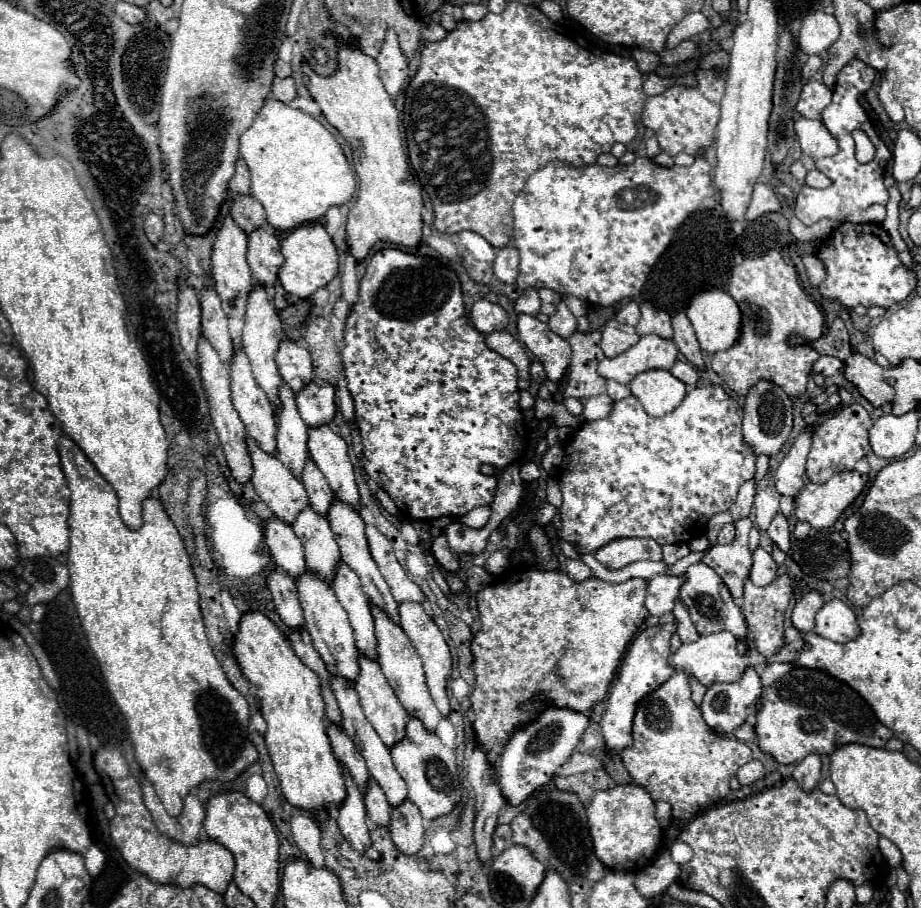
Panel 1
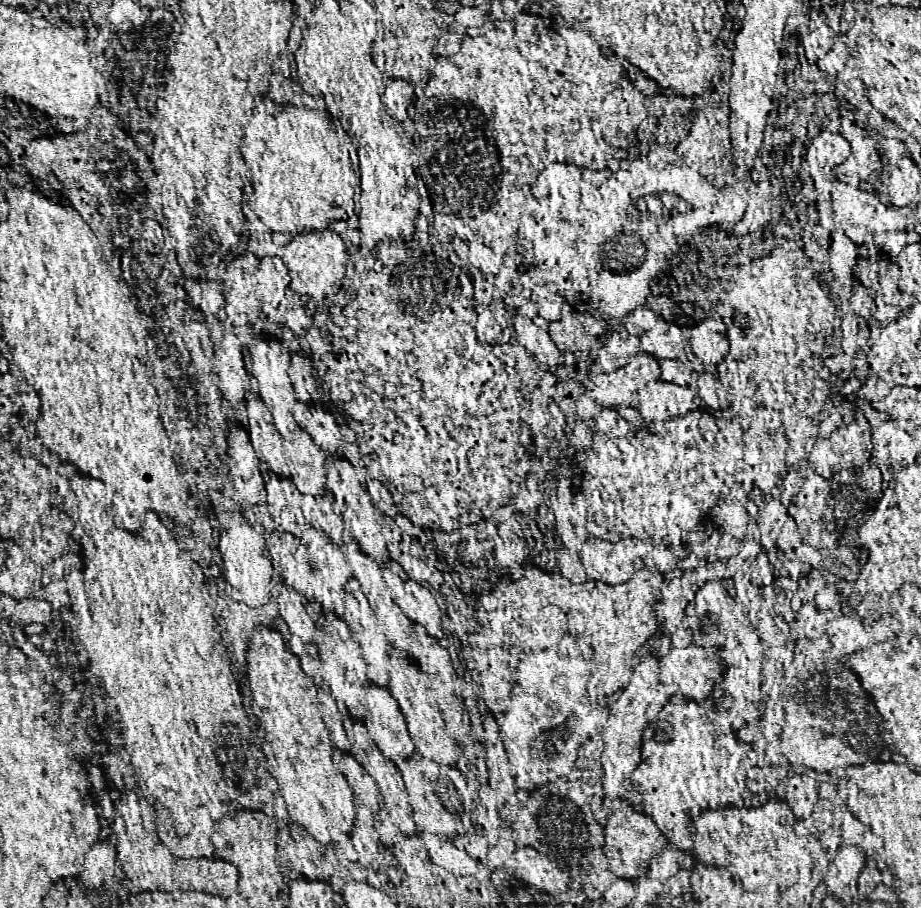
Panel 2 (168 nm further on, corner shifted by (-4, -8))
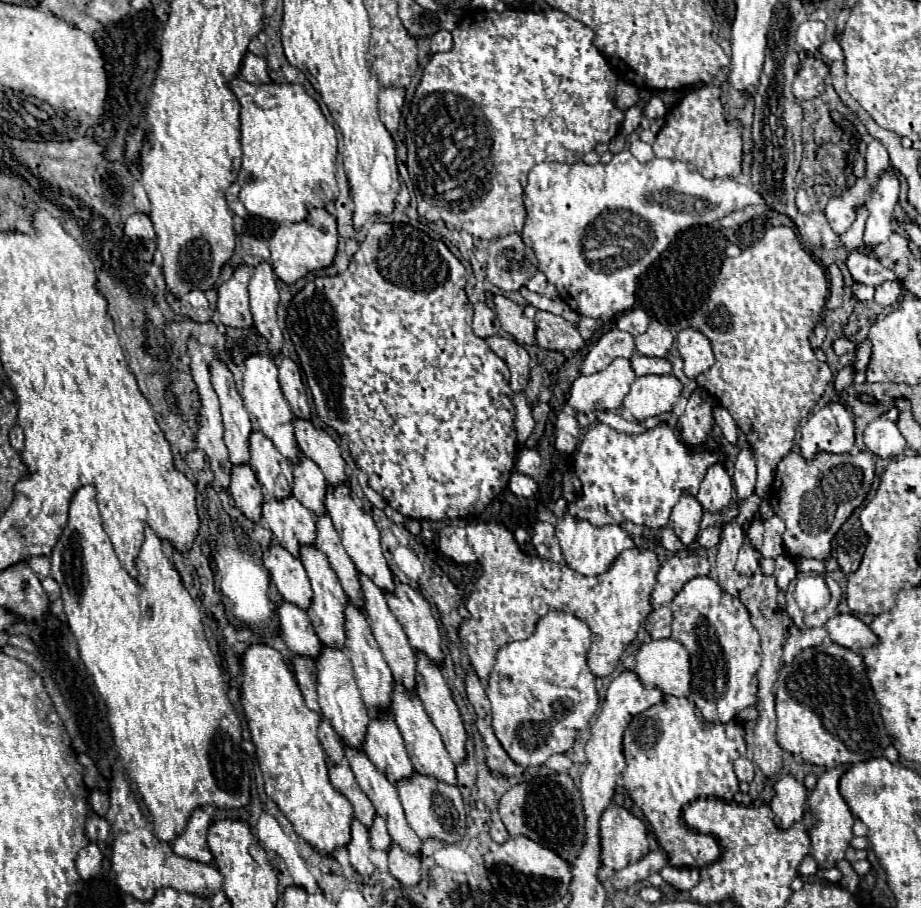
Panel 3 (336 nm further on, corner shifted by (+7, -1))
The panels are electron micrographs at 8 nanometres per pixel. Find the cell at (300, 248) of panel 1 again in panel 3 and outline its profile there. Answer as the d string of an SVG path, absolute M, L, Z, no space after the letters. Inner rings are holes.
M311 208L303 222L281 224L275 230L273 238L269 240L271 264L277 278L281 278L285 284L295 284L307 272L317 268L327 268L333 262L333 256L337 250L337 238L339 238L337 220L325 208Z

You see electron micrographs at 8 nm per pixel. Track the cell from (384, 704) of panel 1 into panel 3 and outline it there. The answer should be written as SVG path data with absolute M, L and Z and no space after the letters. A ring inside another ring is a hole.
M391 712L369 722L365 738L365 754L377 766L377 770L387 776L391 784L407 780L415 772L405 752L403 736Z

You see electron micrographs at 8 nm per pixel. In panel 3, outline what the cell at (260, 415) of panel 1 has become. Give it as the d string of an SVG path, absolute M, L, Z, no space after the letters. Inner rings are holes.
M253 430L249 438L251 448L251 468L257 474L257 480L265 488L267 498L283 500L291 496L293 486L293 472L291 462L277 452L273 442L265 438L259 430Z

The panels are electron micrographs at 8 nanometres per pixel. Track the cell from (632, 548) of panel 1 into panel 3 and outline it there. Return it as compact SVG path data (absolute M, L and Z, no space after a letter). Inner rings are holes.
M565 512L557 524L555 524L555 536L561 544L561 552L565 562L577 570L583 576L597 576L603 574L613 560L617 558L617 554L621 554L621 550L633 548L633 540L631 536L617 524L607 524L607 526L593 526L587 520L577 520L575 516L571 516L569 512Z

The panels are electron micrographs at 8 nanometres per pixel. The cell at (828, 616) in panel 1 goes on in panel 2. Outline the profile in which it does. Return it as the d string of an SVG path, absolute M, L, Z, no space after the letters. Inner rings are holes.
M838 613L824 625L824 633L830 641L828 657L842 657L870 645L870 635L864 623L856 615Z

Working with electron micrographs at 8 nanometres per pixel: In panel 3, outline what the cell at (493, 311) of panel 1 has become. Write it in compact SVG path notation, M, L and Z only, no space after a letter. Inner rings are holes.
M479 302L475 304L475 316L473 316L473 332L479 338L489 338L497 334L497 322L495 322L495 312Z

